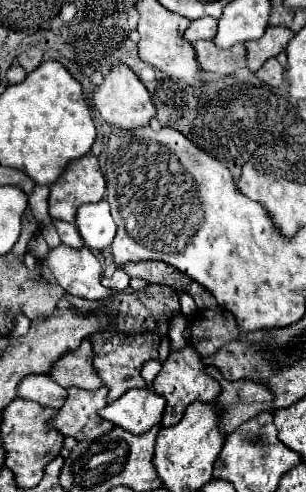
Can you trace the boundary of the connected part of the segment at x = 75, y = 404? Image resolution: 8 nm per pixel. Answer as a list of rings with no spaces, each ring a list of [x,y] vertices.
[[[71,387],[65,405],[59,409],[57,417],[53,419],[53,427],[59,429],[67,437],[75,437],[77,441],[91,441],[105,431],[111,431],[115,425],[99,417],[99,409],[107,405],[107,387],[97,391],[85,391]]]

